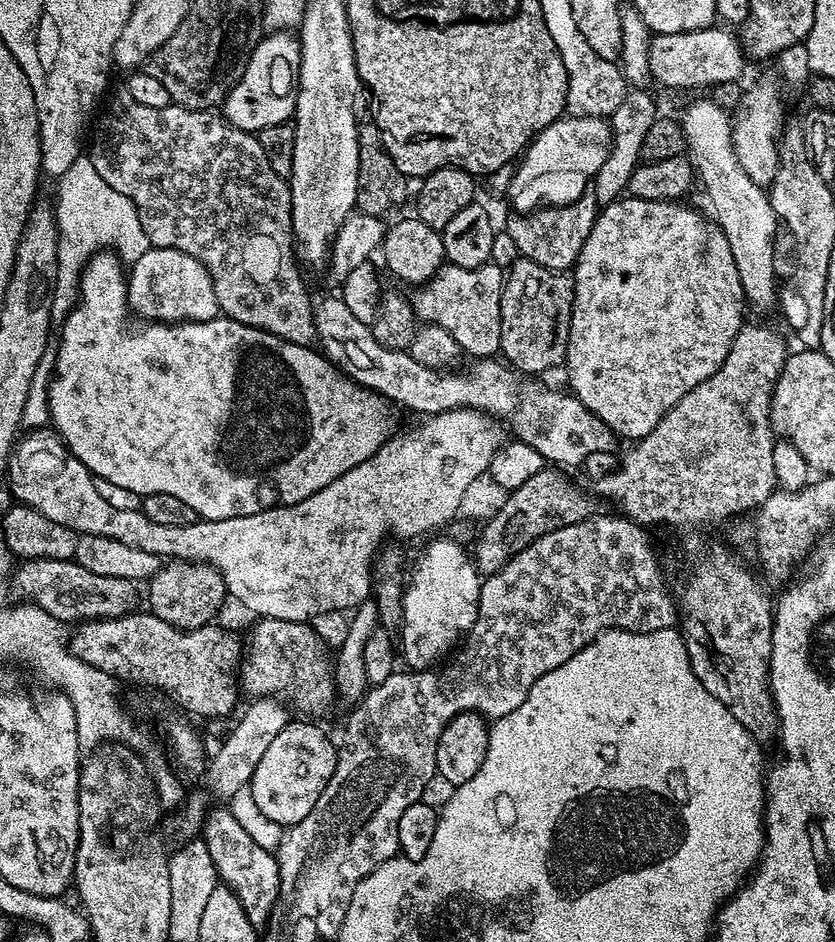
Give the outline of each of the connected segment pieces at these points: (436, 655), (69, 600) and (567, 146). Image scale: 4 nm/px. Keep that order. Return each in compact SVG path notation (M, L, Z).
M436 540L421 554L416 569L413 572L411 569L410 579L404 590L404 625L398 635L402 645L402 660L403 663L404 660L408 663L409 669L428 670L436 666L432 664L438 663L452 647L455 649L461 637L472 631L472 623L476 621L480 609L481 583L482 576L476 571L475 559L469 553L467 556L463 546L452 540Z
M25 560L15 565L10 576L12 592L20 602L37 604L46 614L62 622L83 622L122 618L137 611L137 585L126 578L110 578L106 574L94 574L86 566L71 560Z
M565 115L552 124L547 124L532 137L531 143L519 157L520 165L512 172L511 187L518 189L541 174L553 173L554 170L578 170L588 178L595 177L602 162L606 162L610 149L612 125L605 117Z

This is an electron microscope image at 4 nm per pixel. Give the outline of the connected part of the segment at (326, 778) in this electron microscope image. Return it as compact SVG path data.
M296 719L275 735L274 742L267 747L262 760L253 770L250 783L254 801L262 813L283 826L302 822L302 818L314 810L314 802L318 802L322 790L326 790L334 774L338 755L337 745L332 745L331 738L316 725L319 723Z

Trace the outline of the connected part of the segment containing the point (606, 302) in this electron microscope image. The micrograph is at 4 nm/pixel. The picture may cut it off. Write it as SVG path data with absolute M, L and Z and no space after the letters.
M628 196L615 200L613 204L605 204L596 213L596 221L593 229L590 230L589 236L585 240L580 253L576 258L574 265L574 302L572 303L572 317L570 318L570 330L568 331L568 355L566 357L566 369L568 368L568 384L570 392L573 396L580 399L586 407L591 410L598 419L601 419L606 426L612 428L617 437L629 436L629 441L635 442L641 440L646 434L650 434L650 430L654 430L654 426L658 426L658 422L665 414L675 406L675 404L683 398L690 390L694 390L694 386L698 386L702 382L706 382L706 378L710 378L722 366L722 362L726 358L726 354L730 354L730 346L734 342L734 338L738 334L740 327L746 323L744 316L744 308L746 309L746 301L744 299L744 291L742 290L742 278L738 278L738 266L734 266L734 254L730 254L730 242L726 242L726 234L720 229L720 225L715 219L703 216L700 212L695 212L692 208L687 208L684 202L674 200L639 200L636 196Z

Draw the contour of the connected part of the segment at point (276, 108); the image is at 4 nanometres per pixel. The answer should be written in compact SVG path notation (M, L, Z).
M291 31L265 35L252 49L248 64L222 105L223 119L243 132L258 134L266 126L289 123L296 111L294 62L300 58L300 41Z

